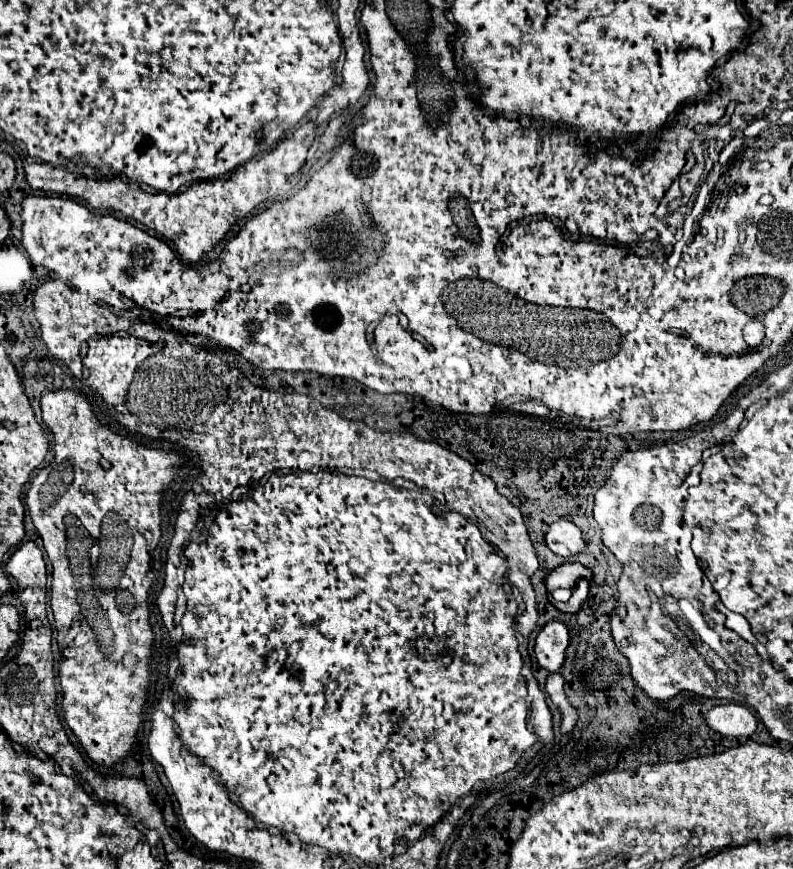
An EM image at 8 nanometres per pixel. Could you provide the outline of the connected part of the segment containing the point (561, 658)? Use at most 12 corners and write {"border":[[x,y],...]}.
{"border":[[562,621],[546,623],[534,645],[538,665],[558,673],[570,635]]}

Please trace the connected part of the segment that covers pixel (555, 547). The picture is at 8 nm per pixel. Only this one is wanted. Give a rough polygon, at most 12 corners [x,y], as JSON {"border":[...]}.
{"border":[[556,521],[546,533],[550,551],[562,557],[586,549],[572,521]]}

